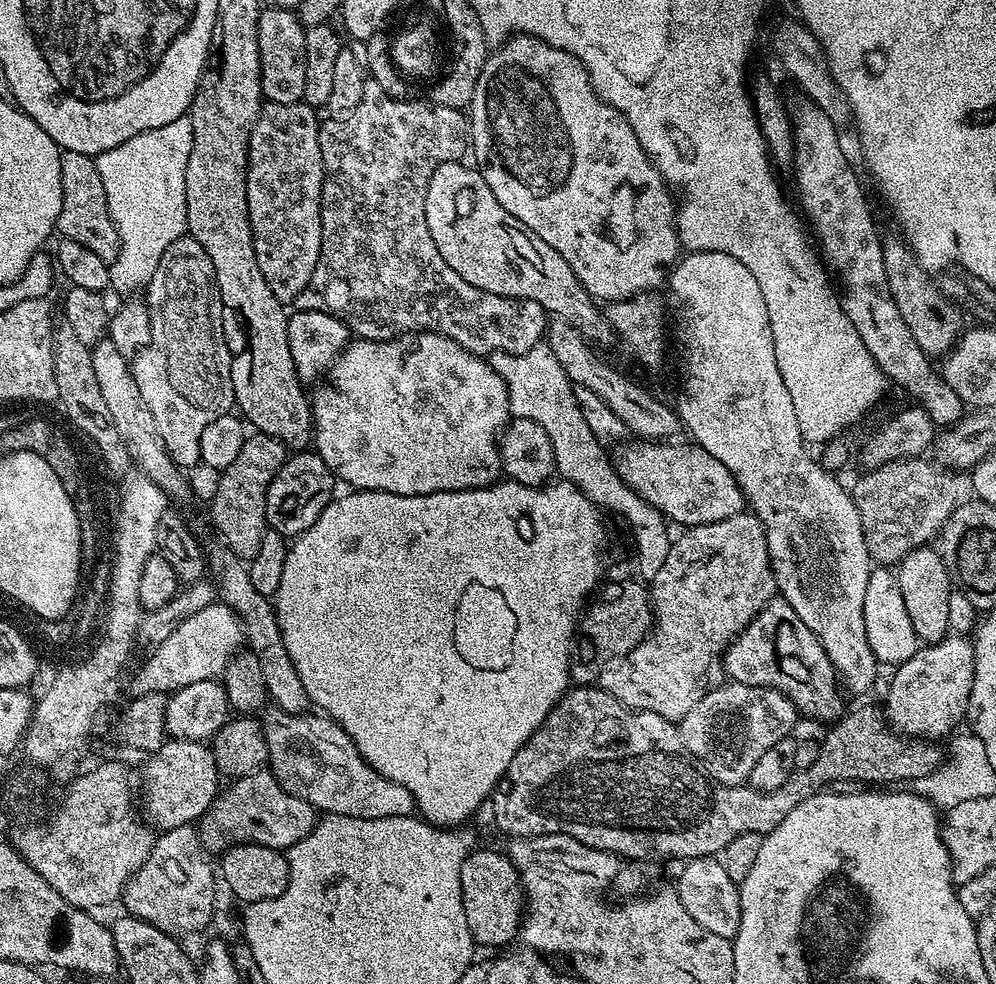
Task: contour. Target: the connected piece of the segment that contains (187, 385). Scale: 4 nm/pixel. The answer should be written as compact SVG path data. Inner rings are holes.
M187 234L184 235L182 239L174 242L170 246L170 250L166 250L166 254L162 254L162 262L158 262L158 270L154 270L154 278L147 285L146 294L148 294L148 296L146 295L148 312L152 315L152 341L148 348L143 348L131 361L132 377L138 382L138 390L144 396L144 400L148 403L148 409L152 411L154 418L158 422L158 430L162 430L164 437L170 441L172 460L176 463L177 468L189 470L188 468L192 468L195 464L199 465L201 463L200 447L202 446L202 430L206 430L206 426L210 426L210 422L214 422L214 418L222 418L223 416L229 415L233 411L236 403L234 386L232 385L232 357L234 352L233 349L228 349L228 340L224 337L224 316L226 317L226 309L220 302L220 291L216 288L212 259L208 257L206 250L202 250L202 246L198 246L196 240L193 240ZM168 356L176 356L177 362L180 363L180 392L176 389L175 382L172 381L172 364L168 361Z

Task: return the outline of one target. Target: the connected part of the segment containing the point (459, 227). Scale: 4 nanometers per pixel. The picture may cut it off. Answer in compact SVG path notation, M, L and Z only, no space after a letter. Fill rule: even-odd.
M460 160L440 164L426 186L426 226L430 226L430 238L434 238L438 254L446 258L446 266L478 290L538 302L545 312L573 324L593 345L614 340L611 319L600 313L601 305L578 282L570 262L554 246L537 240L512 212L507 212L494 198L494 190L486 186L483 171L472 168Z

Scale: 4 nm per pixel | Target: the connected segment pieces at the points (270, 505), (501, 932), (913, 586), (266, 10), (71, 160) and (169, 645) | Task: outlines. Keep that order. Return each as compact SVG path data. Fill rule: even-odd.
M296 450L285 460L284 465L274 474L266 490L266 522L271 531L282 534L285 538L301 536L314 522L318 514L334 499L338 481L332 471L322 462L315 450Z
M484 848L469 852L466 862L462 862L462 902L466 910L466 926L470 926L470 934L477 945L488 948L496 948L492 950L500 950L513 939L519 937L522 927L522 917L526 912L526 901L524 899L524 887L520 884L520 875L512 861L508 859L503 851L491 852L490 849Z
M935 547L916 548L900 560L895 569L898 586L902 590L902 598L906 602L906 614L910 614L910 622L914 622L914 634L925 645L936 644L949 635L950 594L954 590L952 577L944 564L944 557Z
M264 6L258 18L258 58L262 94L269 104L298 104L306 90L306 29L290 8Z
M61 151L60 165L62 166L62 210L58 214L56 223L59 235L70 242L86 246L103 260L111 262L114 258L118 258L120 249L118 230L106 206L106 190L102 190L102 177L98 174L95 159L86 154Z
M222 602L202 606L198 614L190 614L186 622L179 624L166 642L151 649L152 657L132 680L133 693L136 696L151 692L171 694L190 686L190 682L206 682L223 677L226 666L241 651L245 640L244 626L233 608L228 608Z

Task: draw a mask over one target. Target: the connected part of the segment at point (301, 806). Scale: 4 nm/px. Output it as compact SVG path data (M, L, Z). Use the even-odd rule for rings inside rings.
M271 770L252 772L249 776L233 779L232 784L223 789L216 797L216 803L200 817L198 831L204 851L209 854L223 853L238 844L257 844L277 850L287 850L300 842L314 830L318 813L310 802L294 798L276 781Z

